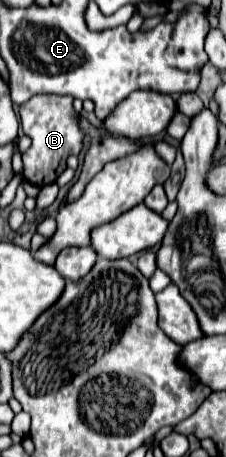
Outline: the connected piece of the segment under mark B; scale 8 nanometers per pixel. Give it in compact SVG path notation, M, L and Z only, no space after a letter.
M36 95L28 103L20 105L22 129L32 137L32 145L22 153L24 177L36 187L50 185L66 169L66 159L78 155L84 145L84 133L78 125L78 113L72 107L72 97L68 95Z

